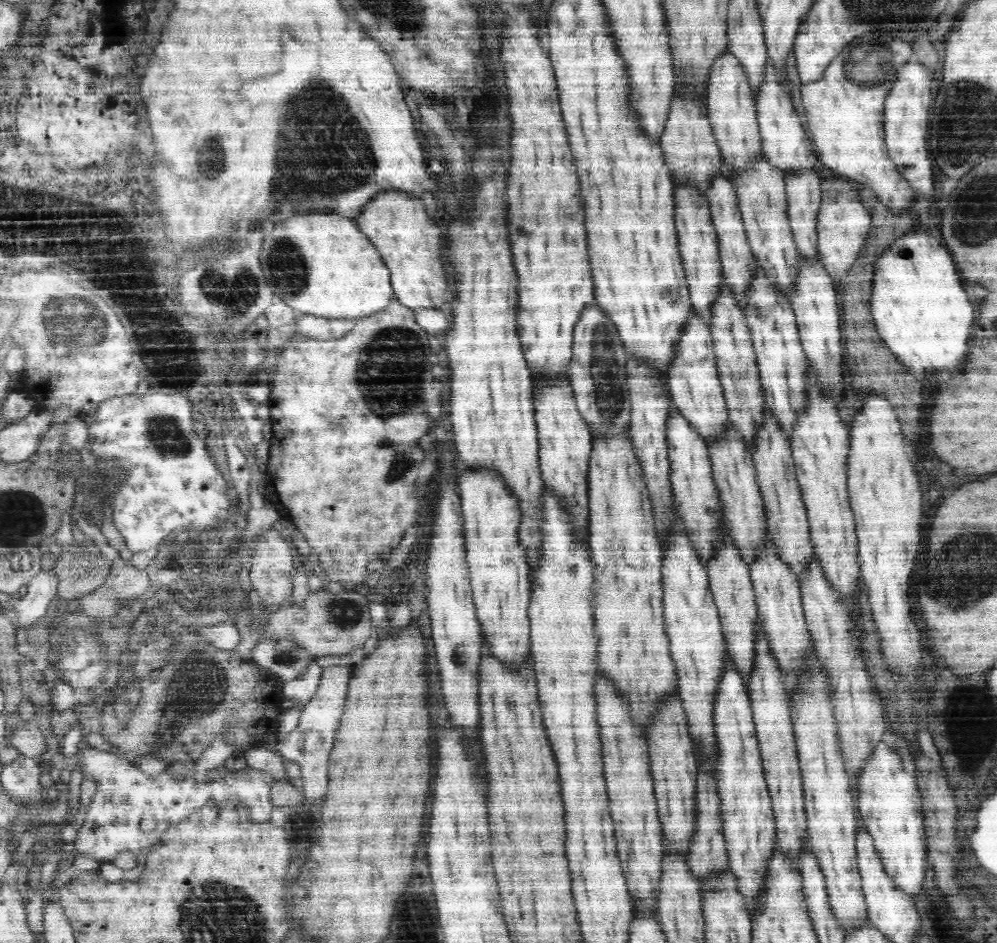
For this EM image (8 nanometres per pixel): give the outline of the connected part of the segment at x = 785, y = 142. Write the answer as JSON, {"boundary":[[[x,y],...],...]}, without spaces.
{"boundary":[[[769,59],[766,81],[760,86],[760,94],[756,100],[757,121],[763,144],[762,157],[773,168],[780,169],[784,176],[788,173],[808,172],[808,170],[816,168],[817,151],[814,152],[813,143],[806,136],[806,131],[801,125],[802,122],[791,105],[789,93],[794,91],[793,87],[786,79],[778,78],[782,78],[782,73],[776,73],[776,69],[773,69],[773,61]]]}

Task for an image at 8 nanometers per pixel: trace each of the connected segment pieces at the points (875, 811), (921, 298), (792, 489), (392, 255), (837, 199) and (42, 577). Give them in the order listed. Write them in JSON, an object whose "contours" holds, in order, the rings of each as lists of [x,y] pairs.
{"contours":[[[[880,740],[875,746],[863,772],[859,774],[859,804],[864,828],[868,829],[882,867],[898,890],[908,895],[918,894],[924,880],[924,858],[926,858],[927,833],[924,826],[922,797],[915,775],[906,772],[902,755]]],[[[910,230],[879,255],[871,313],[885,345],[912,372],[956,370],[968,352],[974,310],[950,252],[930,234]]],[[[767,408],[764,412],[764,428],[756,437],[756,448],[751,455],[756,468],[757,483],[763,496],[767,533],[770,533],[773,545],[776,546],[776,556],[788,565],[788,569],[792,569],[792,573],[796,573],[796,578],[799,580],[806,573],[811,560],[814,559],[815,550],[811,542],[805,504],[795,473],[791,441],[781,430],[777,419],[769,414]]],[[[380,194],[380,198],[376,198],[376,202],[370,202],[370,206],[366,208],[366,212],[356,218],[358,222],[359,229],[363,231],[364,234],[370,239],[371,243],[380,250],[380,254],[384,254],[384,262],[388,262],[388,270],[392,270],[391,284],[395,292],[395,298],[398,298],[400,302],[407,306],[408,308],[438,308],[440,302],[444,302],[448,296],[452,296],[450,293],[450,286],[448,286],[448,280],[446,280],[446,274],[444,274],[444,264],[442,264],[442,258],[438,258],[440,254],[440,230],[432,224],[432,220],[428,218],[428,213],[426,212],[425,206],[422,206],[422,201],[418,197],[409,194]]],[[[824,180],[821,182],[821,189],[821,207],[817,216],[819,258],[823,258],[823,267],[828,271],[831,279],[840,280],[843,283],[844,276],[851,269],[852,263],[857,259],[866,240],[869,239],[873,223],[872,216],[867,210],[866,204],[860,200],[859,191],[852,190],[852,186],[847,180]]],[[[41,571],[29,579],[27,593],[21,599],[15,601],[10,621],[15,630],[32,628],[36,620],[40,620],[48,611],[50,602],[57,595],[57,577],[53,571],[42,573]]]]}

